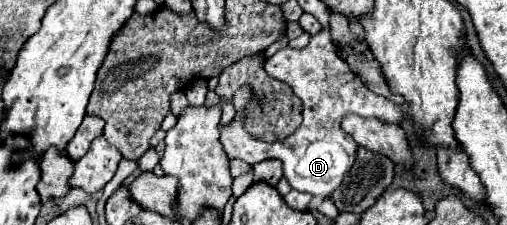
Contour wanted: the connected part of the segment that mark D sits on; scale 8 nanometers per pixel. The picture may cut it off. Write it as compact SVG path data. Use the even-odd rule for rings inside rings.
M322 22L322 30L314 34L308 46L304 46L302 50L294 50L286 46L278 50L274 56L266 58L264 70L268 76L288 82L296 92L296 96L302 100L304 120L300 128L282 142L264 142L250 136L246 132L244 118L246 118L246 106L250 100L256 98L256 94L248 86L242 86L236 92L236 96L228 100L234 106L236 114L230 122L220 126L220 142L224 144L228 158L242 158L248 164L256 164L268 158L282 160L284 176L288 178L290 186L296 188L298 192L308 192L320 198L330 196L342 184L348 170L356 162L360 146L352 136L348 136L340 128L340 122L346 114L358 114L362 118L378 118L388 124L402 122L400 106L368 90L368 86L364 86L360 76L350 70L348 62L340 56L338 44L330 36L328 22Z

